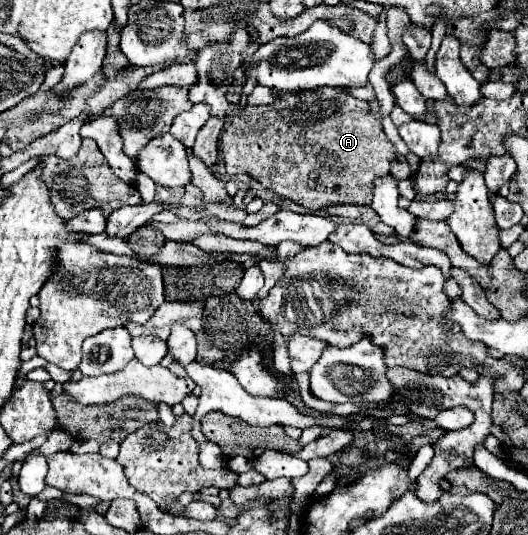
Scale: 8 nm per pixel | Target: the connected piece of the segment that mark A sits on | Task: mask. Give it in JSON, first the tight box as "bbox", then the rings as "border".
{"bbox":[221,87,395,211],"border":[[[321,87],[307,93],[273,91],[277,101],[263,107],[245,105],[231,113],[221,133],[221,157],[227,173],[247,173],[257,179],[275,199],[291,199],[309,211],[329,205],[371,205],[371,187],[377,175],[389,175],[395,147],[381,127],[381,119],[369,113],[369,103],[351,97],[343,89]]]}

